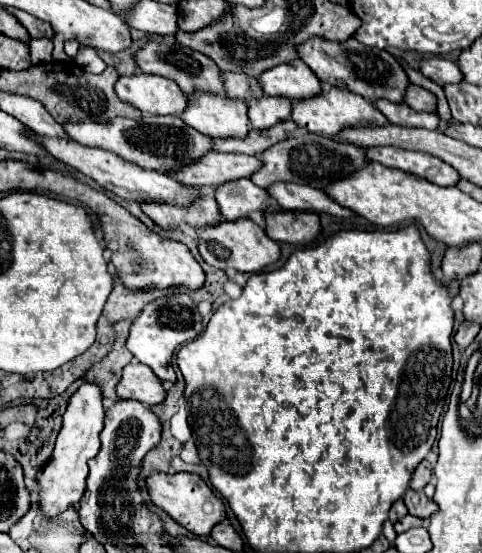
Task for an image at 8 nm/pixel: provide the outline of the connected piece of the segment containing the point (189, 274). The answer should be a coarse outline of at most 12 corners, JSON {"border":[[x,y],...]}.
{"border":[[88,188],[110,262],[130,290],[198,290],[190,250]]}

